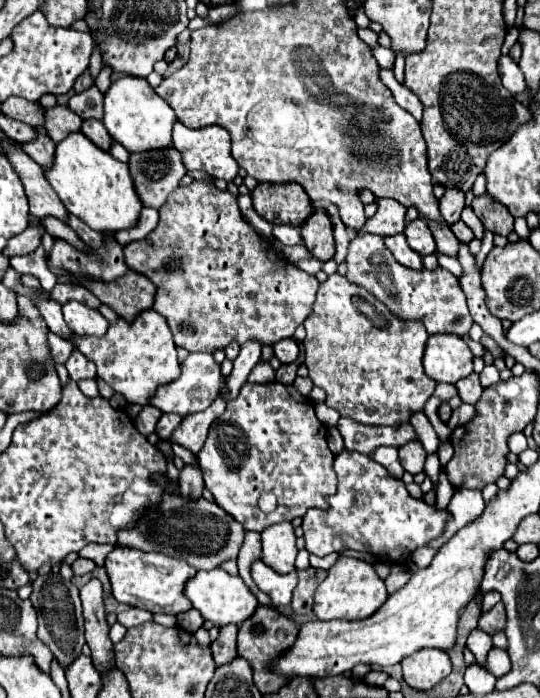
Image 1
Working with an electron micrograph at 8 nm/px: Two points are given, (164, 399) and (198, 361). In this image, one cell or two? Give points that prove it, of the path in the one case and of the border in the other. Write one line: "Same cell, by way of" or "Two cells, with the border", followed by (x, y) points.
Same cell, by way of (187, 380)

